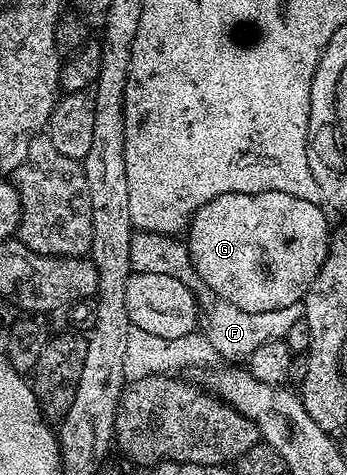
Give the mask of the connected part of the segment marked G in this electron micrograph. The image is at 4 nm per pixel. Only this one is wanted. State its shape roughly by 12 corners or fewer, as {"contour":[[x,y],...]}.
{"contour":[[282,191],[193,215],[198,275],[242,311],[299,306],[328,217]]}

